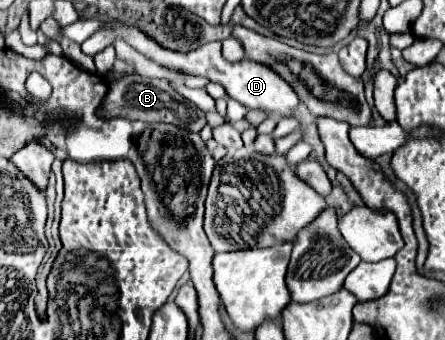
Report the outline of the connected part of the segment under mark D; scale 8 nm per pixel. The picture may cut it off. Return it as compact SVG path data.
M110 20L92 38L88 38L86 42L82 42L82 52L88 54L88 56L96 56L98 52L102 52L102 50L110 46L116 36L120 36L122 40L126 40L132 48L136 48L146 58L150 58L150 60L154 60L154 62L158 62L158 64L162 64L166 68L176 68L176 70L182 70L186 74L204 76L208 80L212 80L212 82L222 84L226 88L228 96L232 96L234 100L238 100L246 108L252 108L252 110L258 108L258 110L264 110L264 112L274 114L274 116L290 116L292 110L298 106L298 96L292 90L292 86L284 78L280 78L276 72L272 72L272 68L260 66L260 64L256 64L254 60L248 60L248 58L244 58L240 62L228 62L228 60L224 60L220 42L208 42L202 48L198 48L194 52L188 52L188 54L170 52L166 48L160 48L160 44L156 44L154 40L150 40L138 28L132 28L132 26L126 26L122 22Z

